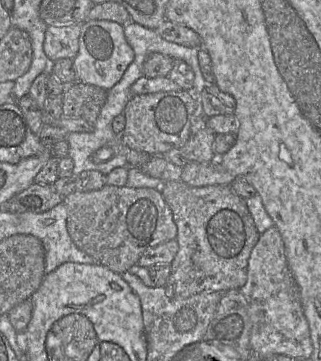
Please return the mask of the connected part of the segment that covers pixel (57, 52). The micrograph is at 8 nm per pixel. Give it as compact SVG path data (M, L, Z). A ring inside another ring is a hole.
M81 24L47 26L43 50L51 62L60 58L73 59L75 57L79 49Z

